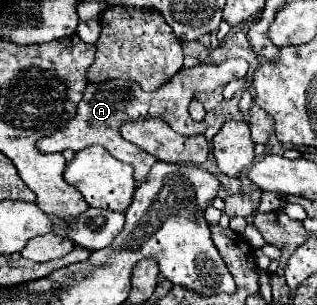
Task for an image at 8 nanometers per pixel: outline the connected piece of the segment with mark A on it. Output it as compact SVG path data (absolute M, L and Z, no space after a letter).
M234 58L234 60L226 60L226 62L218 64L218 66L198 64L194 68L184 68L170 82L162 84L154 92L144 92L136 82L122 80L122 78L106 80L106 82L100 82L100 84L88 84L86 90L84 90L84 98L78 104L76 116L62 130L58 130L56 134L40 138L36 142L36 146L38 146L40 152L48 154L48 152L64 152L64 150L78 152L78 150L82 150L86 146L100 144L114 158L132 164L134 170L138 172L138 182L144 182L150 168L154 166L156 158L146 154L144 150L138 150L138 146L126 142L120 136L120 124L124 120L134 120L134 118L160 117L164 118L172 128L176 128L176 132L184 136L204 132L206 124L204 122L194 122L188 116L190 100L196 96L196 92L208 92L208 90L214 90L218 86L224 86L224 84L228 84L228 82L232 82L236 78L244 78L244 76L246 76L246 60Z

